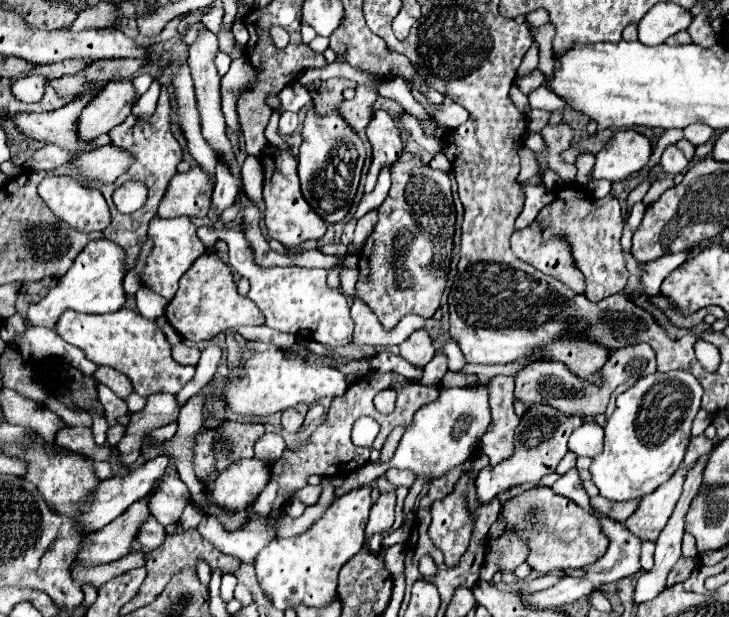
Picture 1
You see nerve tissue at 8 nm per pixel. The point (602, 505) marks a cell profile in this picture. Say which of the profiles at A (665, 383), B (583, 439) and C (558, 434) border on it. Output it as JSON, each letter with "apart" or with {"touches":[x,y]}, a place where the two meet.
{"A":{"touches":[618,500]},"B":"apart","C":"apart"}

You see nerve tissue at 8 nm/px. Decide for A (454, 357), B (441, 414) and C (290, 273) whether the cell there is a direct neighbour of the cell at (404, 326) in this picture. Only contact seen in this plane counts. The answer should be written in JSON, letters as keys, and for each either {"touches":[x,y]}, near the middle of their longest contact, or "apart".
{"A":"apart","B":"apart","C":{"touches":[351,324]}}

